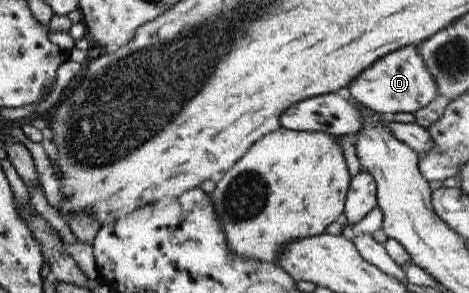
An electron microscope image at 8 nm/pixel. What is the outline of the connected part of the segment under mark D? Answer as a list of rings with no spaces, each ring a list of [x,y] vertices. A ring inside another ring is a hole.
[[[419,44],[397,49],[381,57],[377,63],[372,63],[365,71],[360,71],[346,85],[346,97],[371,112],[389,117],[395,113],[414,113],[428,105],[437,96],[437,85],[417,53]]]

